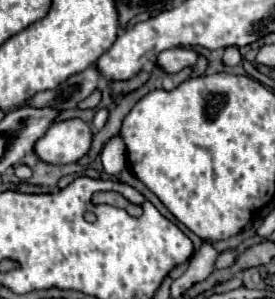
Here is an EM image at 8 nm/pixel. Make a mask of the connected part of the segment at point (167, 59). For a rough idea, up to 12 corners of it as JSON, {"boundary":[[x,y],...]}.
{"boundary":[[176,47],[158,55],[156,65],[178,73],[194,65],[194,51]]}

